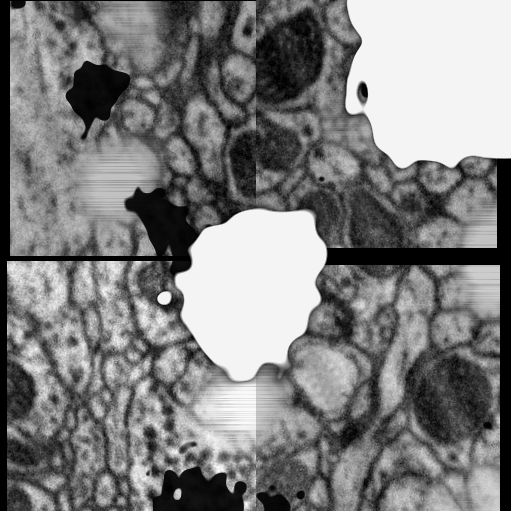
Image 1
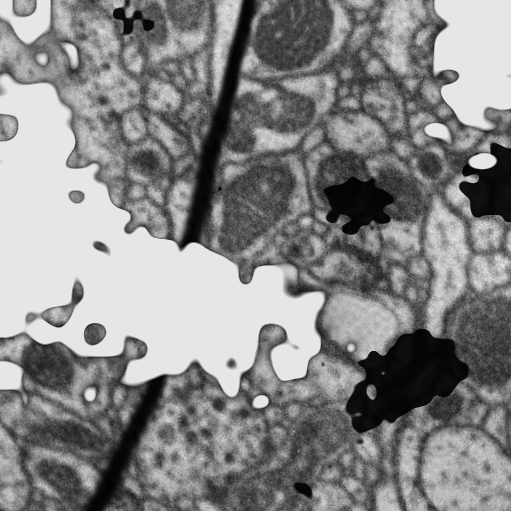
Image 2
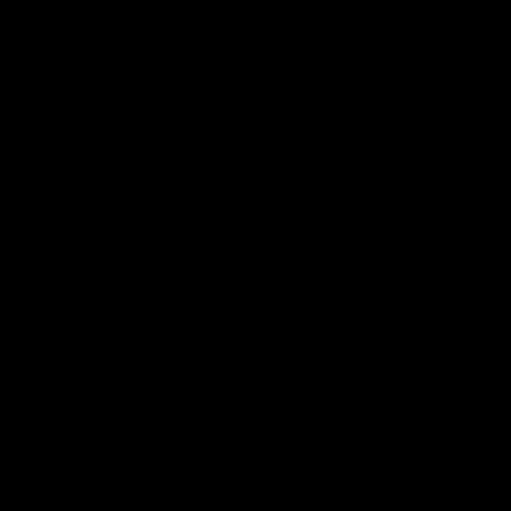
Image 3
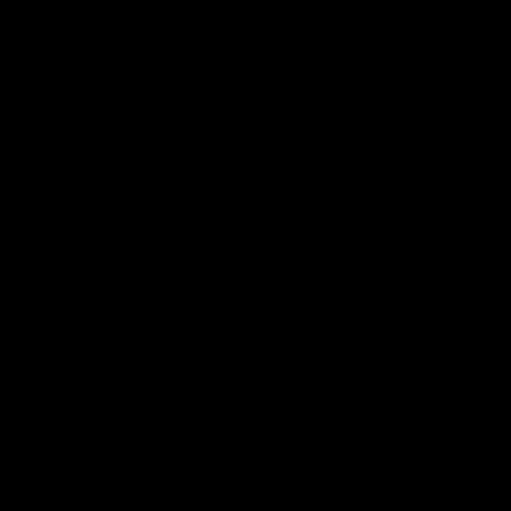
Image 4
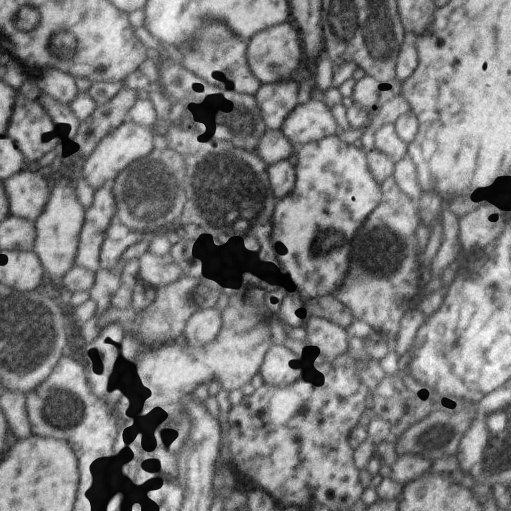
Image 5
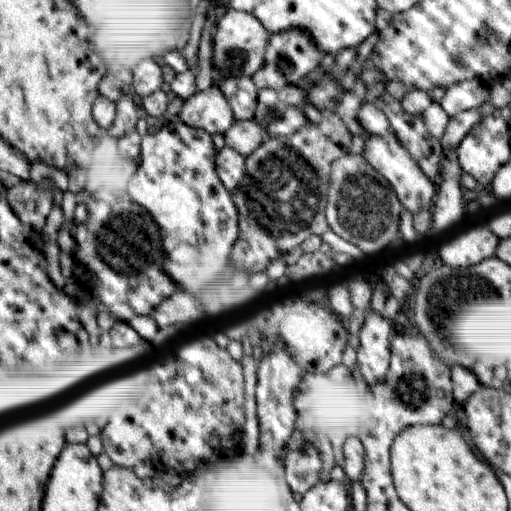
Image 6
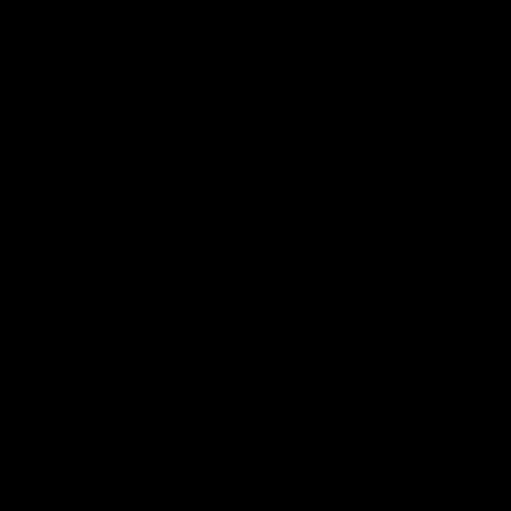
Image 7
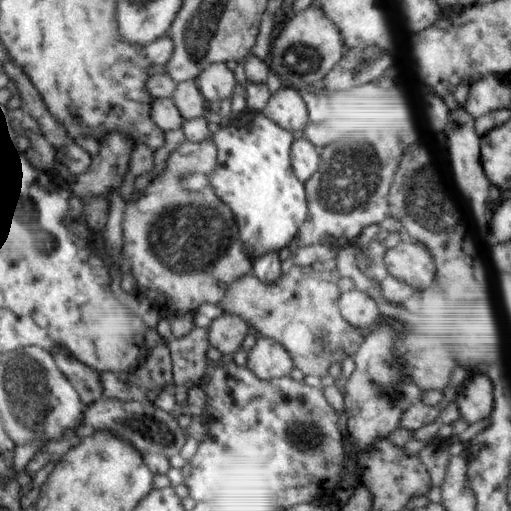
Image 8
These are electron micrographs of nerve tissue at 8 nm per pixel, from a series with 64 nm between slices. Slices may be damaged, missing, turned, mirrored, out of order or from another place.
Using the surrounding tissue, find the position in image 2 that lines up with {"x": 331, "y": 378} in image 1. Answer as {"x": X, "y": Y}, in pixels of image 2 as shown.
{"x": 367, "y": 328}

